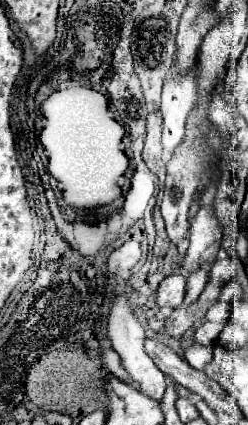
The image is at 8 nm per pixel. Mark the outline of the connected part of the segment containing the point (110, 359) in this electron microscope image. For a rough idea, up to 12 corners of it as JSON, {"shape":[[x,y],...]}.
{"shape":[[114,349],[102,351],[102,361],[110,373],[138,387],[122,369],[120,357]]}

